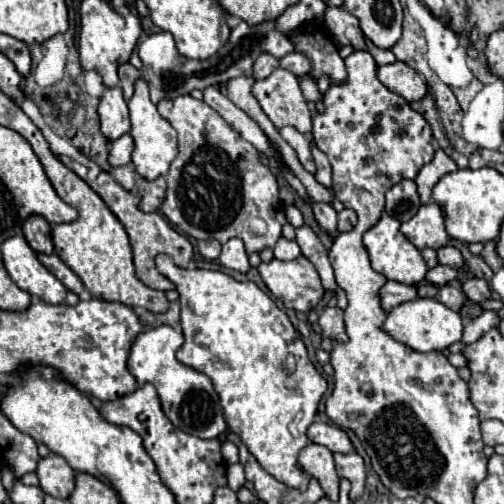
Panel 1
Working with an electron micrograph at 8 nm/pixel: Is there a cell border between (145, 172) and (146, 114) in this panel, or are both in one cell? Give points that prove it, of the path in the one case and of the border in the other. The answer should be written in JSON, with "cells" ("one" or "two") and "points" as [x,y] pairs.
{"cells":"one","points":[[146,161]]}

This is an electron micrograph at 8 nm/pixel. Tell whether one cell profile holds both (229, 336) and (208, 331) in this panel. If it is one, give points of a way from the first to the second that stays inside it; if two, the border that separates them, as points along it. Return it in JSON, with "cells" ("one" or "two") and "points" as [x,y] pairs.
{"cells":"one","points":[[221,324]]}

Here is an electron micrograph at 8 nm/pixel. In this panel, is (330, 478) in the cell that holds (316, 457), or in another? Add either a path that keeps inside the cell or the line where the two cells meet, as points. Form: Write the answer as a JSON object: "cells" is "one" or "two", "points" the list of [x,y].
{"cells":"one","points":[[321,469]]}

